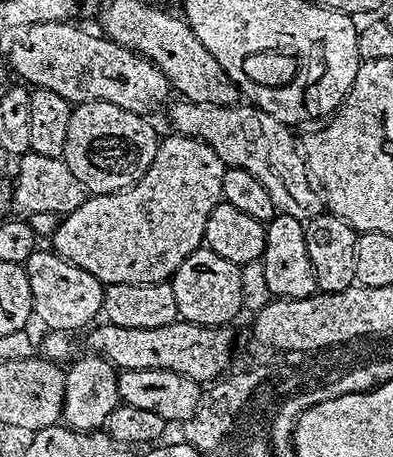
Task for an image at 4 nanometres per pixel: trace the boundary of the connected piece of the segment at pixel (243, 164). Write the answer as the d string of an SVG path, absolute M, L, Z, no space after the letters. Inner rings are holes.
M185 99L175 102L170 109L173 132L203 141L216 151L216 155L220 155L223 165L256 175L256 179L268 187L268 195L272 195L272 203L278 213L287 213L308 222L324 212L324 198L317 188L312 187L299 142L294 142L290 134L293 133L291 126L280 123L280 119L272 119L272 115L249 103L208 105Z

